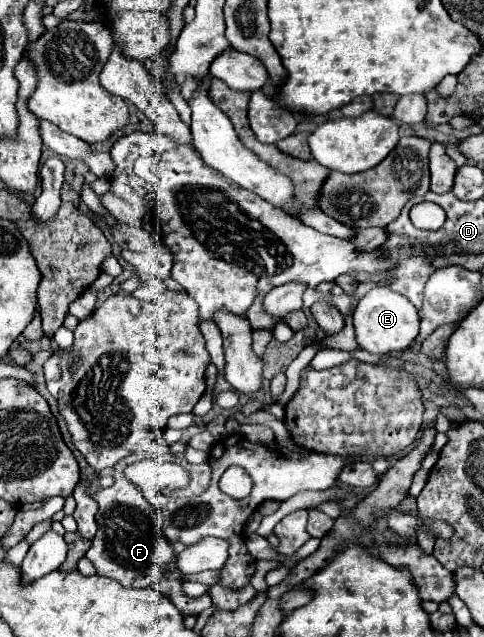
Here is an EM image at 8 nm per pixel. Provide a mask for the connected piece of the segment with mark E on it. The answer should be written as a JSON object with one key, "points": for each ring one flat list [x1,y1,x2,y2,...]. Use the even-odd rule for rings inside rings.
{"points":[[378,285,372,291,368,291,366,297,356,305,352,317,354,317,354,331,356,331,358,347,370,353,378,353,378,355,408,347,418,335,418,327,420,327,418,309,410,303,410,299,398,295,396,291,390,291,384,285]]}

